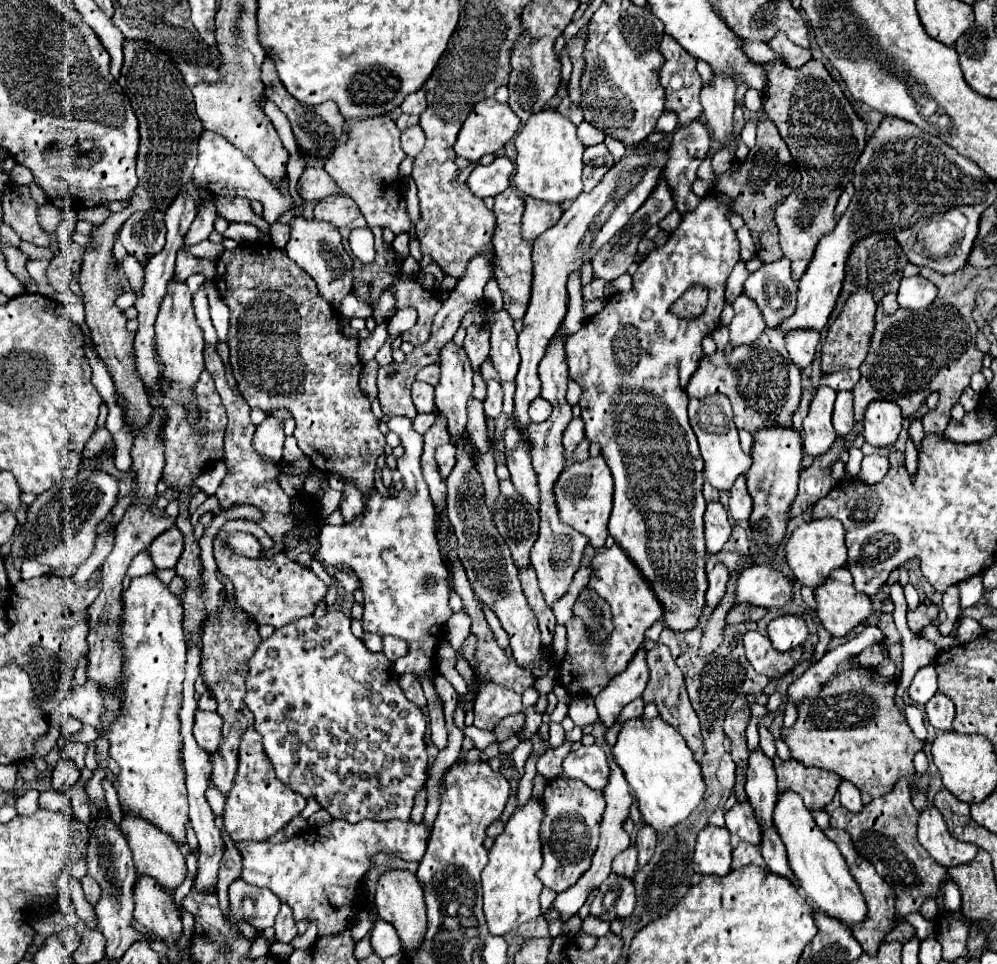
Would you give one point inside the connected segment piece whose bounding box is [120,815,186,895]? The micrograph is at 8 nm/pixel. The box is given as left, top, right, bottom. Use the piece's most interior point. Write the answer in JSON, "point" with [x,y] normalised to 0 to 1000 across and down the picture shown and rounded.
{"point":[155,886]}

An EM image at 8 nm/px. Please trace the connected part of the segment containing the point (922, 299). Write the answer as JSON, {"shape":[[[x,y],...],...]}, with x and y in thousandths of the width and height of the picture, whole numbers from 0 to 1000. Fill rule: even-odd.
{"shape":[[[925,285],[907,287],[901,300],[901,316],[911,323],[929,321],[939,310],[939,298]]]}

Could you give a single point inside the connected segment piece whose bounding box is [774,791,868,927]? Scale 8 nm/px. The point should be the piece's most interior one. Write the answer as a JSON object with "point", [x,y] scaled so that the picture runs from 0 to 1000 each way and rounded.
{"point":[826,911]}

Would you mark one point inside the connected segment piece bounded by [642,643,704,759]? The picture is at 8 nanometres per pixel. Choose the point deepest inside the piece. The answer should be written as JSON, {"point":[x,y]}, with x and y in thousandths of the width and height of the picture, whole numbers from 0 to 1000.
{"point":[668,715]}

